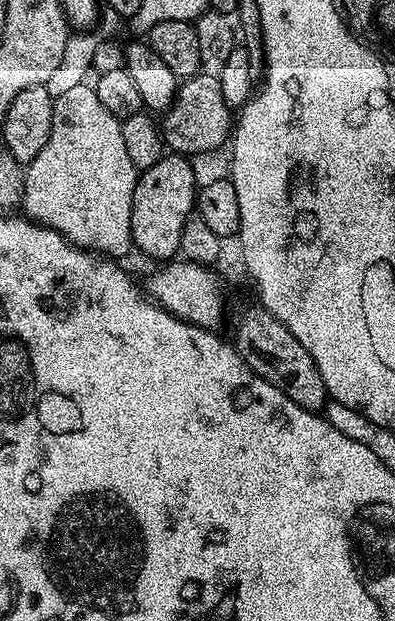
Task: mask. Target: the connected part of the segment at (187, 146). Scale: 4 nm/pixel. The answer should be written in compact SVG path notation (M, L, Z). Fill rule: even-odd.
M198 73L178 86L173 104L160 116L161 137L170 152L186 157L205 155L216 147L226 146L235 126L234 112L223 101L223 89L217 76Z

